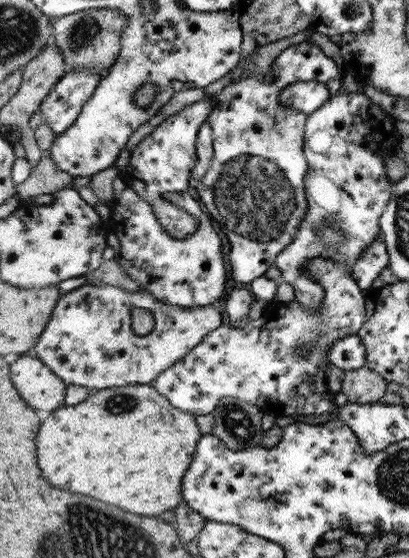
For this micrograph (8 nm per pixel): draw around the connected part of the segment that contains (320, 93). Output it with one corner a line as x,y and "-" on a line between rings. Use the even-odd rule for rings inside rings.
296,82
281,89
278,103
305,114
313,114
330,99
329,89
319,82

